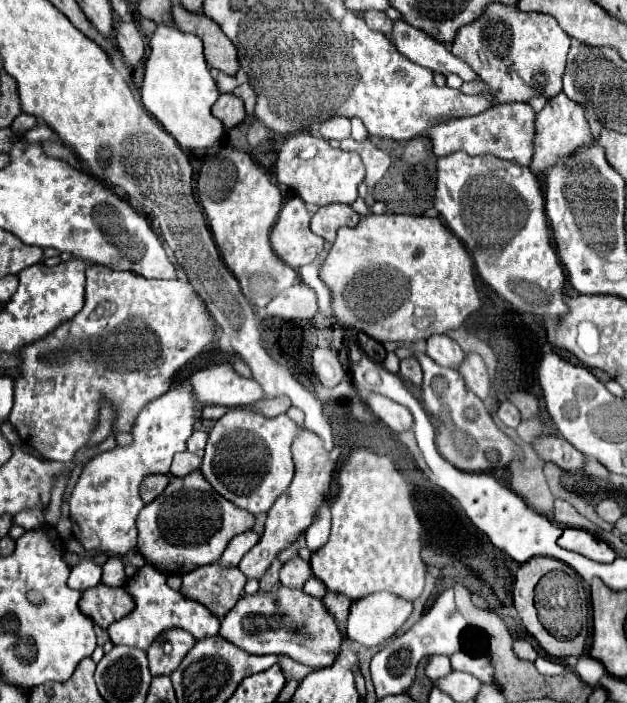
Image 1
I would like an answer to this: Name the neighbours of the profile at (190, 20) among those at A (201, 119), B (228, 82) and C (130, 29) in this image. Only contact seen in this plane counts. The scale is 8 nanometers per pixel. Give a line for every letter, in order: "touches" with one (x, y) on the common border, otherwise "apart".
A: touches (198, 37)
B: touches (227, 73)
C: apart

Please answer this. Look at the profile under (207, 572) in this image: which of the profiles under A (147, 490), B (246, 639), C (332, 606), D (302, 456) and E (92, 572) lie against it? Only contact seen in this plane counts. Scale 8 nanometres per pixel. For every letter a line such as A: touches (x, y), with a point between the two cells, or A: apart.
A: apart
B: touches (233, 607)
C: apart
D: touches (241, 572)
E: apart

